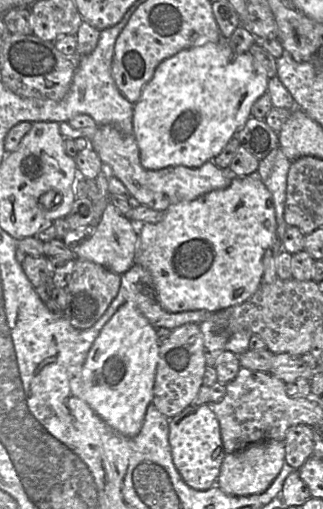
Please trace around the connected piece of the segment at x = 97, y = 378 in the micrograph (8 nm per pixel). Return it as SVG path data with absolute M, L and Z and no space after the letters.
M133 302L120 306L101 329L82 369L84 399L102 421L114 431L128 437L136 436L143 425L147 407L152 403L160 342L157 330Z

